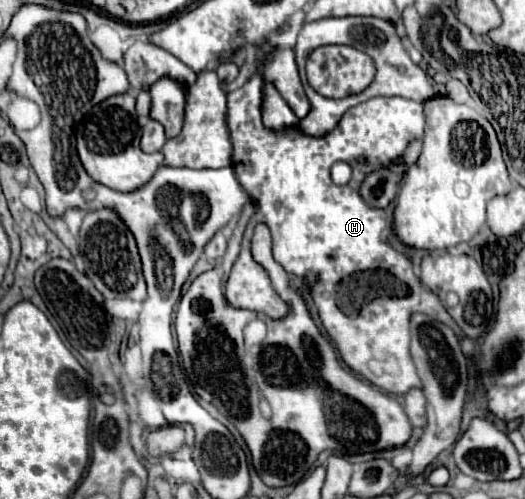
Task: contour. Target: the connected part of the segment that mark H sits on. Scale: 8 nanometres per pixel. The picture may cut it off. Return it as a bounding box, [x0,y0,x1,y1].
[226,77,462,395]

